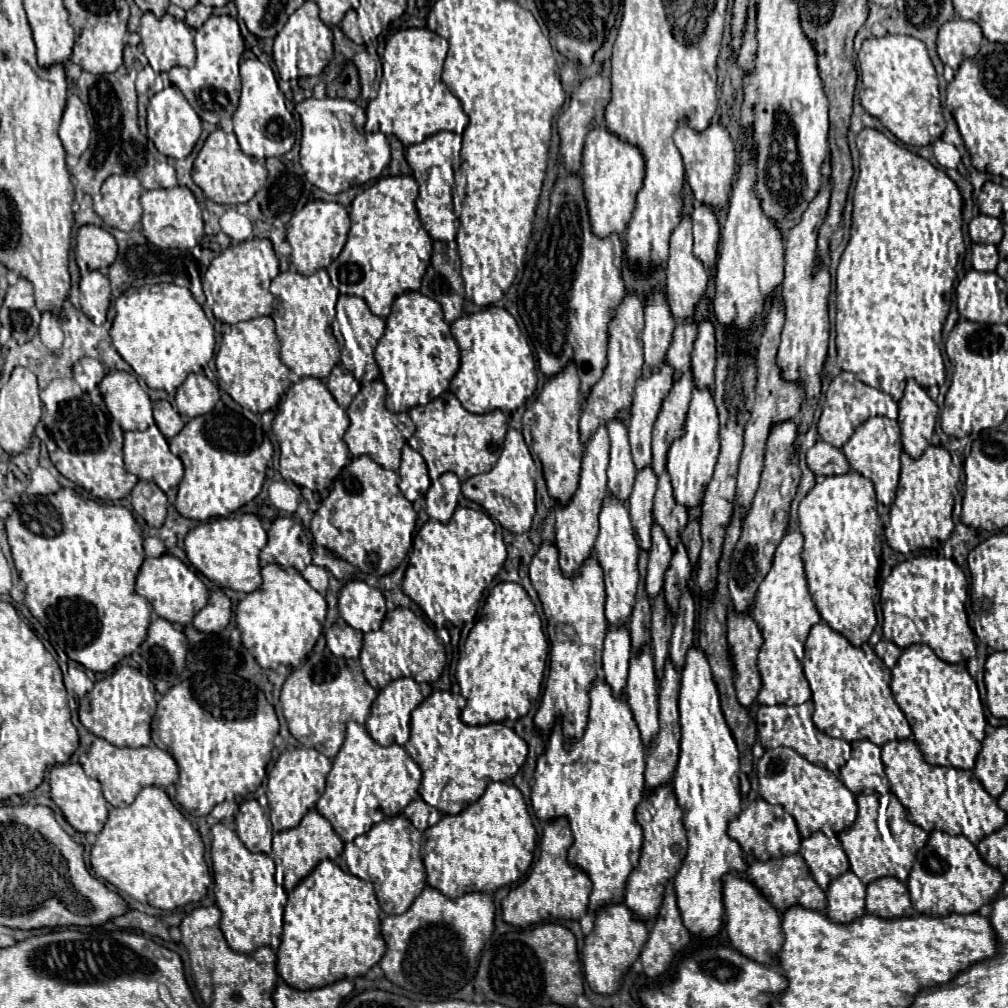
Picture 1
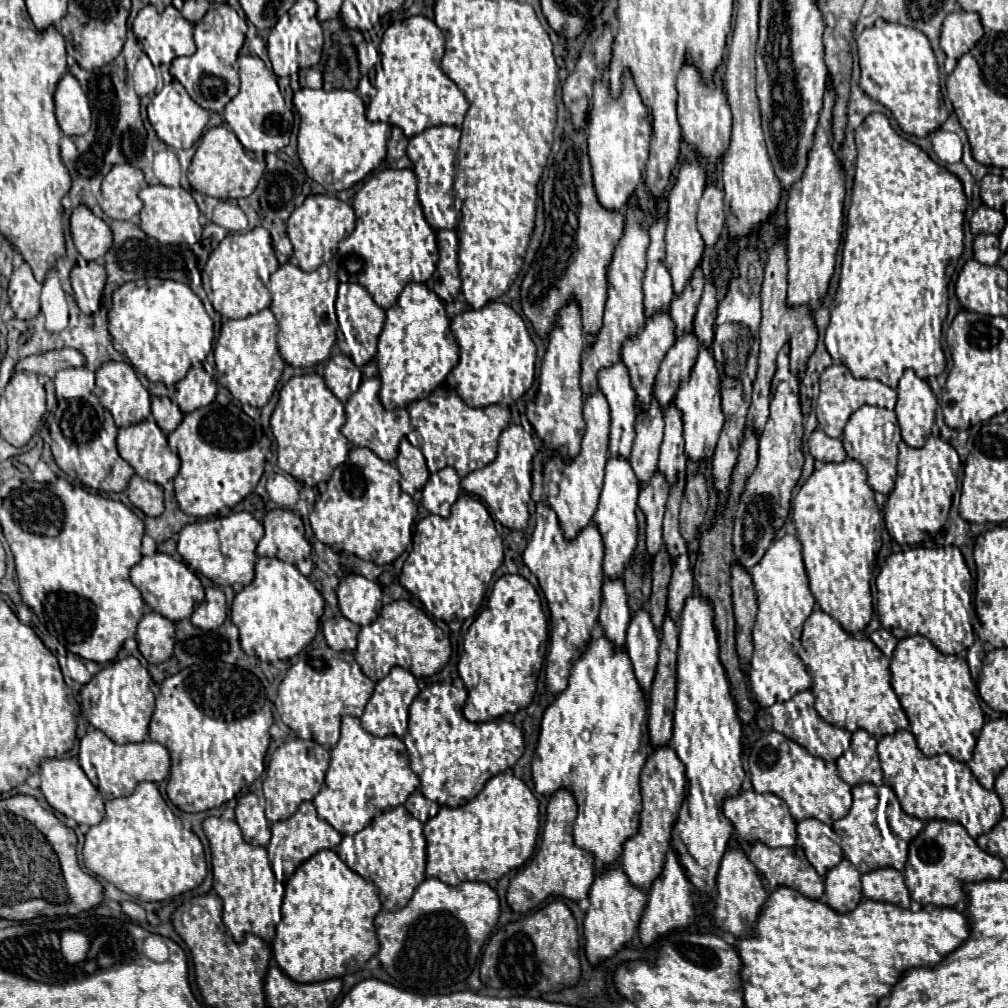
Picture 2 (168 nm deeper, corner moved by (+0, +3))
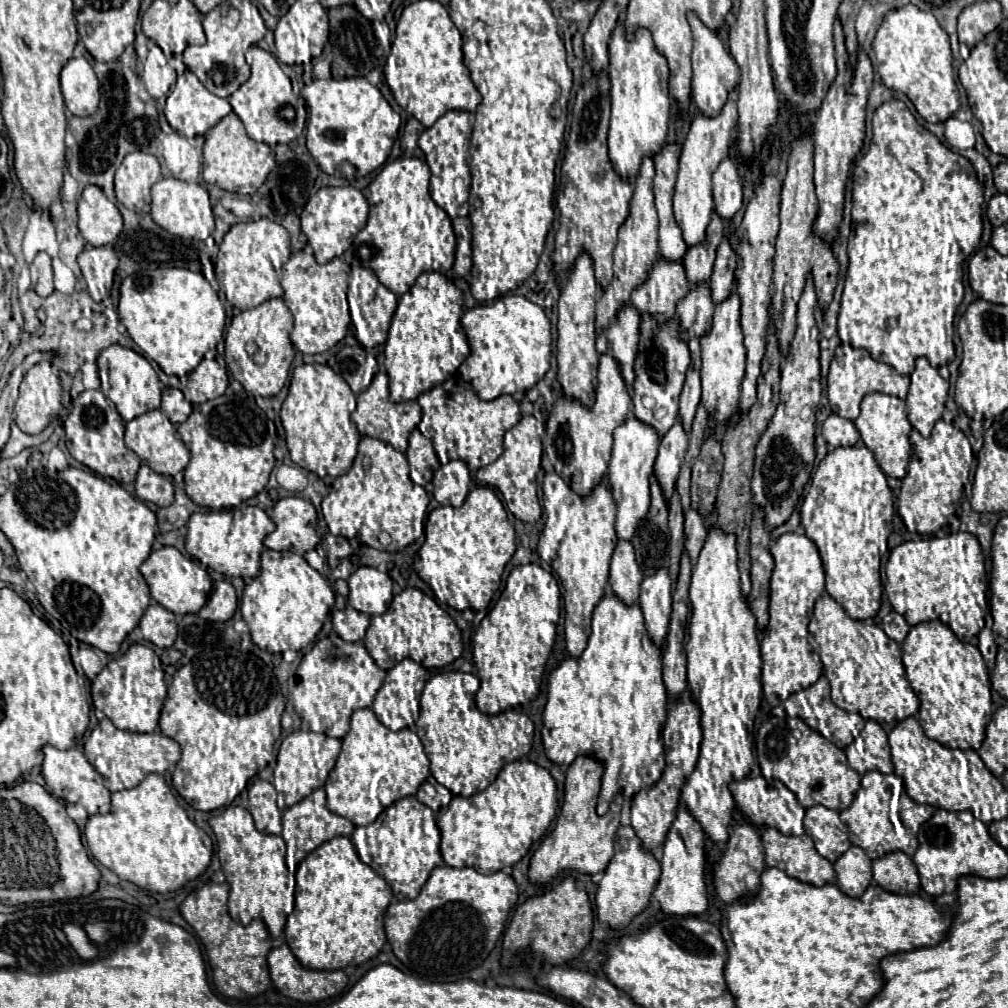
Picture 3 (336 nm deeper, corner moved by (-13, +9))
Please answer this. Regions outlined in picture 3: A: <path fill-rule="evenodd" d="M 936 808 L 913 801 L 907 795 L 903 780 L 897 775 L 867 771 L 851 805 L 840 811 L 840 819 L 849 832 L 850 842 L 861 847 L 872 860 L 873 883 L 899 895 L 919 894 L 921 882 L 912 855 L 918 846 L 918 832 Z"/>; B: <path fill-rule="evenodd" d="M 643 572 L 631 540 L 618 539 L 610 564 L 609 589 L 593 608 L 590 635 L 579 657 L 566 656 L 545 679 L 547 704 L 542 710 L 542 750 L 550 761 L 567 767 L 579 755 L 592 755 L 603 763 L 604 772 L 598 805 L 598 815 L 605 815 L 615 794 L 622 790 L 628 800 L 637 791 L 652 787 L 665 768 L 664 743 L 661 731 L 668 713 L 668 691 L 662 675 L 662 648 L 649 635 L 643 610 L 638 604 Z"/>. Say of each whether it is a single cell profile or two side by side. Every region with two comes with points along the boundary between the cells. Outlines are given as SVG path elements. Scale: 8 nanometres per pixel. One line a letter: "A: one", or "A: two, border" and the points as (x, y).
A: two, border (911, 857), (902, 850), (892, 850), (872, 860)
B: two, border (610, 591), (628, 604), (637, 603)

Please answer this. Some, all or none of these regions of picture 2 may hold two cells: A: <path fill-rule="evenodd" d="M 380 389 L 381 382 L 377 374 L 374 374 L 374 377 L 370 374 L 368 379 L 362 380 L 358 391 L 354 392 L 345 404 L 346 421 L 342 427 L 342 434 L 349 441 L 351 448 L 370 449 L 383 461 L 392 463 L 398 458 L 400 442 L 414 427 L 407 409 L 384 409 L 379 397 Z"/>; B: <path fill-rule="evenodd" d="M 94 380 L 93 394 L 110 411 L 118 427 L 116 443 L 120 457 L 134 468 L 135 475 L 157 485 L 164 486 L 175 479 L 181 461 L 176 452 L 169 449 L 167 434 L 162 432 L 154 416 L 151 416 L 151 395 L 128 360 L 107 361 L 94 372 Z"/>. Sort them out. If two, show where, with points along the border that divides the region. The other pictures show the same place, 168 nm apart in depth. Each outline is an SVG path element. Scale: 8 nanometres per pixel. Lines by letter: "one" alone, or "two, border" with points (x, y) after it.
A: one
B: two, border (150, 416), (148, 415), (138, 422), (118, 428)

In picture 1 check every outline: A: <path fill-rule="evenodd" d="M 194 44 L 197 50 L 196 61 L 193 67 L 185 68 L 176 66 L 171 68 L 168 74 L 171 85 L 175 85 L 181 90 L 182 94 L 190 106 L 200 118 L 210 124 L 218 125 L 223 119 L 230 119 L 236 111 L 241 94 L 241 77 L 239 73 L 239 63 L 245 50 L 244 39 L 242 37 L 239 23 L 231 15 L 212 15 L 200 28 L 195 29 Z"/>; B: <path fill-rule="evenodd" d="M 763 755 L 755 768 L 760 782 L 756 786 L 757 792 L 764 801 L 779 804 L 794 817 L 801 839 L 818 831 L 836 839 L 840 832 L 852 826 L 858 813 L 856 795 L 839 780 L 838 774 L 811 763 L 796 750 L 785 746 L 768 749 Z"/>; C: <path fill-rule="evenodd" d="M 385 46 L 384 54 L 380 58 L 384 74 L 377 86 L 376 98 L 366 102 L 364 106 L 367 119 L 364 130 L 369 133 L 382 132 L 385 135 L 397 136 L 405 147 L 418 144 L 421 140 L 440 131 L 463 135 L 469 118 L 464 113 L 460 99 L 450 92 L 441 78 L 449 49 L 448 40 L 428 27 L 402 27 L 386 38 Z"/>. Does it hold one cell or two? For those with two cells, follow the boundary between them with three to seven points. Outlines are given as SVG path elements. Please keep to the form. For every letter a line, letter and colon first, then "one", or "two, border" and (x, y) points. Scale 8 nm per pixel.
A: one
B: one
C: one

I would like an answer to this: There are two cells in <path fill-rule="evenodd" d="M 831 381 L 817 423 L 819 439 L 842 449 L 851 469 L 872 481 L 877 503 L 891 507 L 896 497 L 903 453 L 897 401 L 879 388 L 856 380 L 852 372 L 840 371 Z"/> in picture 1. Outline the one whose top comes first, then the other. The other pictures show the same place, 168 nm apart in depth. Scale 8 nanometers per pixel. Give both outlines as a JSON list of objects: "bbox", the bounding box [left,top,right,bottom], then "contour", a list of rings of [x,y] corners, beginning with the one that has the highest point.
[{"bbox":[817,371,898,449],"contour":[[[840,371],[831,381],[825,394],[822,416],[817,423],[819,439],[824,440],[824,442],[842,449],[856,427],[868,418],[887,416],[891,420],[897,420],[898,404],[890,394],[856,380],[852,372]]]},{"bbox":[842,416,903,507],"contour":[[[874,416],[859,424],[842,452],[846,455],[852,470],[856,470],[872,481],[876,493],[877,503],[891,507],[896,497],[896,489],[900,478],[901,461],[903,453],[901,431],[897,420],[887,416]]]}]

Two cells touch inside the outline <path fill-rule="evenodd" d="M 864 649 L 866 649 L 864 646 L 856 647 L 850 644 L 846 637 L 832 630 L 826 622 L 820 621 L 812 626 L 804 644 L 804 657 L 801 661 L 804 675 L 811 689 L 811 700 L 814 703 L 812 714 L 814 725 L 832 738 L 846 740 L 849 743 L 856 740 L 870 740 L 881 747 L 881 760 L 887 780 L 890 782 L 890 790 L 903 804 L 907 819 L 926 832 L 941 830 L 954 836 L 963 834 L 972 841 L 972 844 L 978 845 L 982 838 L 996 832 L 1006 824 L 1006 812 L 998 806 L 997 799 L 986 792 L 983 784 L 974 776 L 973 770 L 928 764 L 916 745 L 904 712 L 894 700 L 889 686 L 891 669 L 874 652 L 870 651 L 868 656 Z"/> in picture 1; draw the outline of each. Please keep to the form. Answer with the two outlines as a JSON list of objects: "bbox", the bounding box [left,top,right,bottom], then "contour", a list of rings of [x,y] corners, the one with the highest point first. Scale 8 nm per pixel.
[{"bbox":[801,622,913,747],"contour":[[[826,622],[812,626],[801,661],[814,703],[814,725],[827,736],[849,743],[870,740],[882,747],[889,741],[906,740],[913,732],[890,689],[891,669],[874,652],[870,651],[868,656],[864,649],[850,644]]]},{"bbox":[881,735,1006,845],"contour":[[[914,735],[906,740],[886,742],[881,747],[881,760],[890,790],[903,804],[907,819],[926,832],[941,830],[954,836],[963,834],[972,844],[978,845],[982,838],[1006,824],[1006,812],[998,806],[997,799],[986,792],[973,770],[928,764]]]}]

